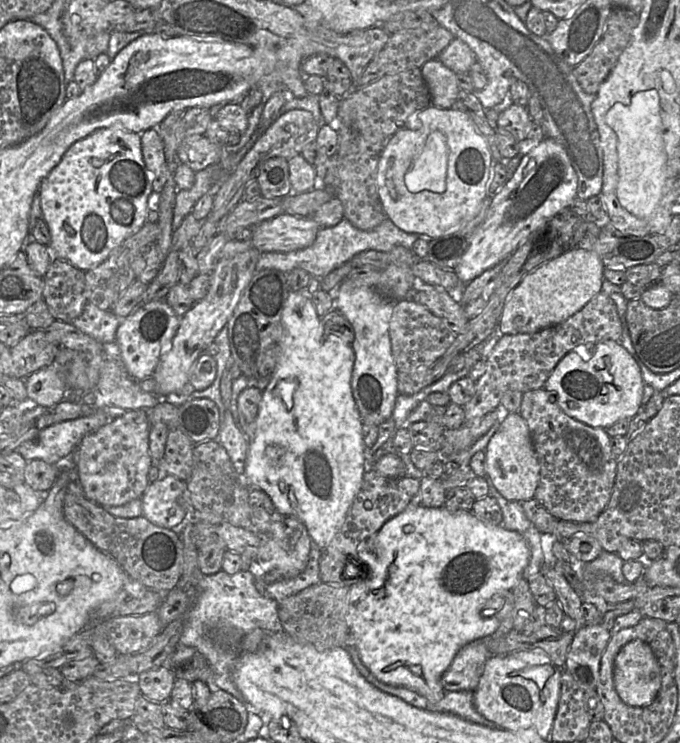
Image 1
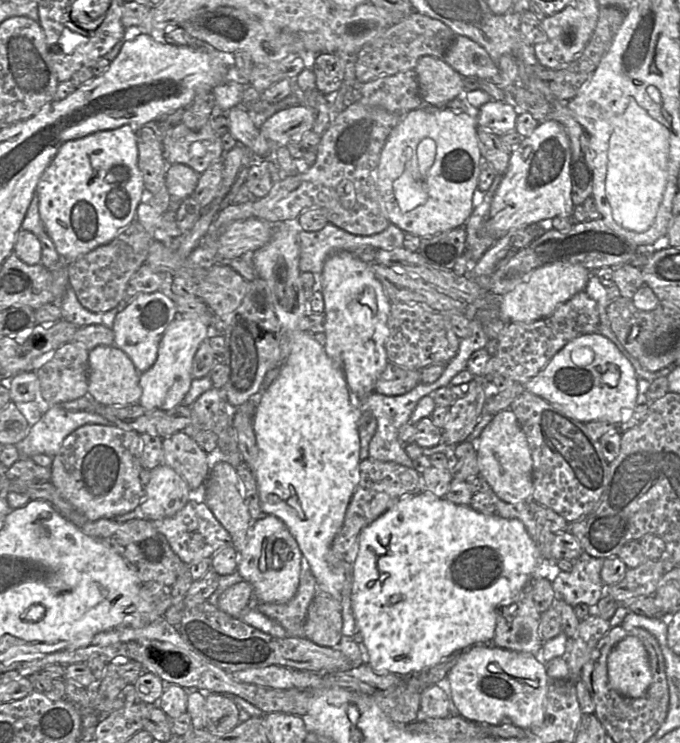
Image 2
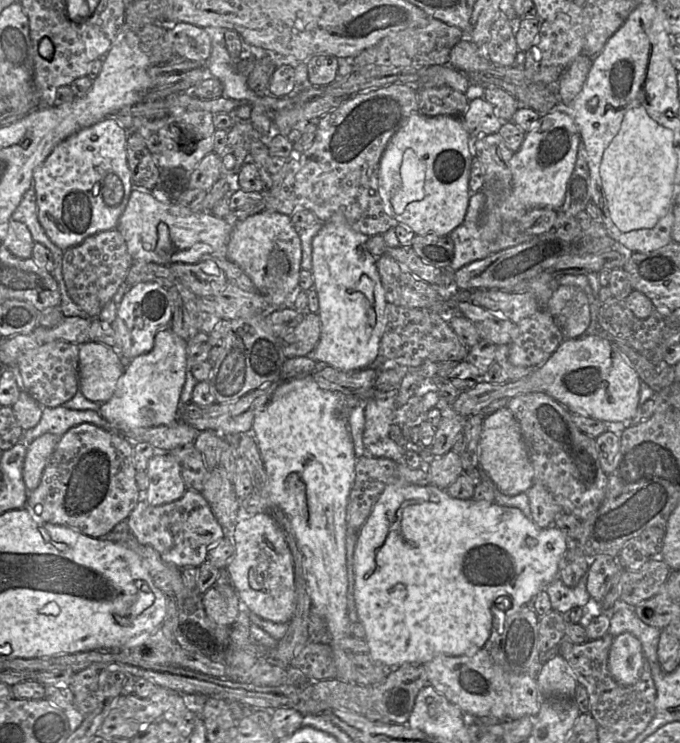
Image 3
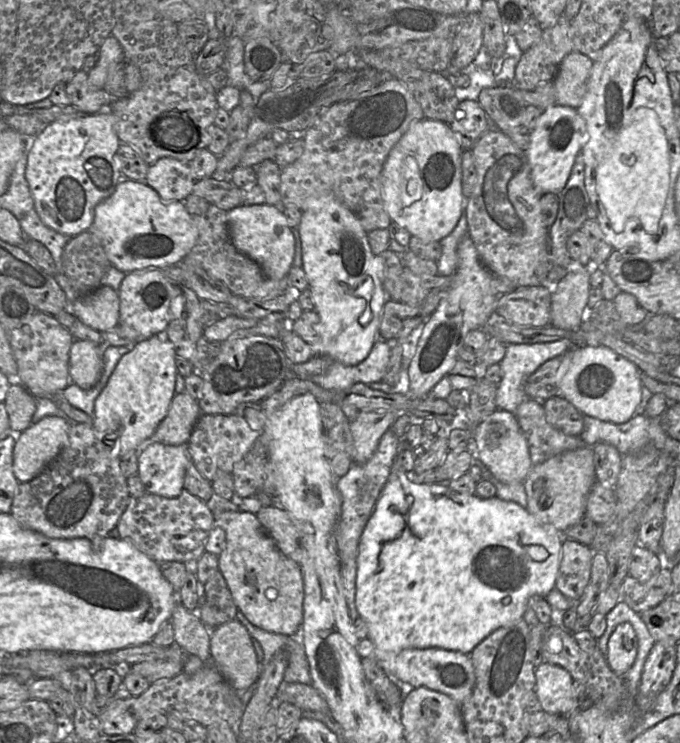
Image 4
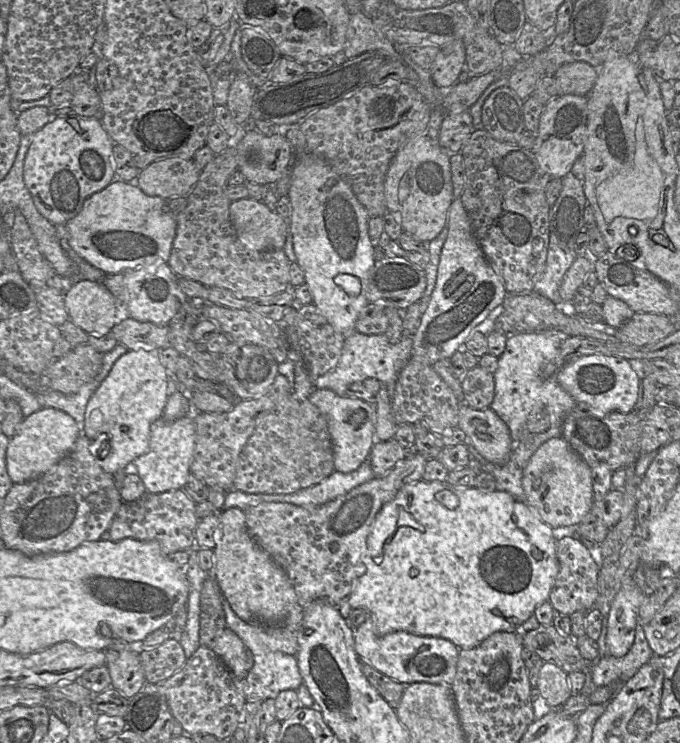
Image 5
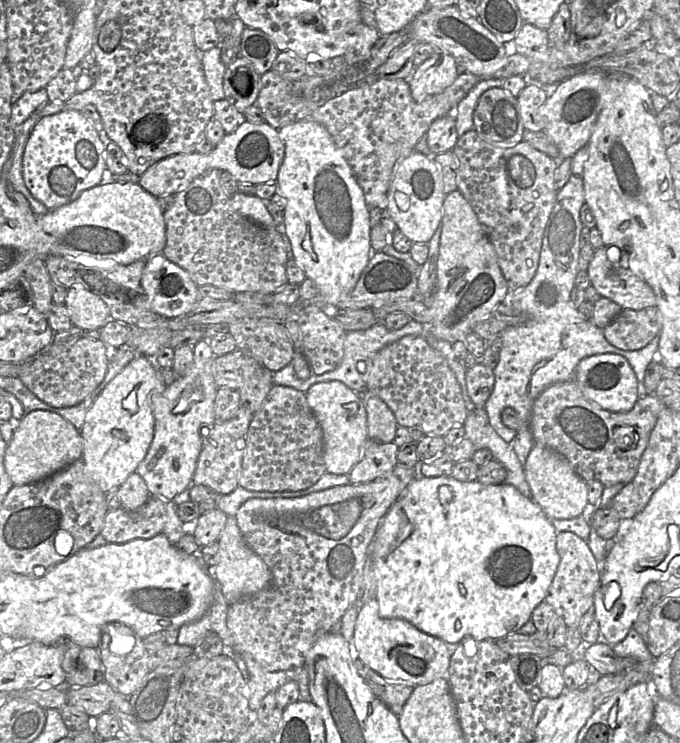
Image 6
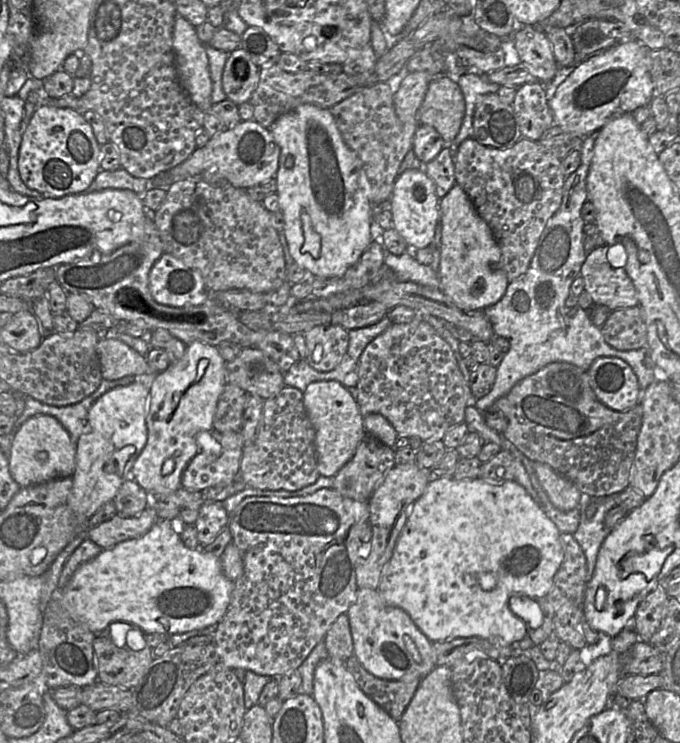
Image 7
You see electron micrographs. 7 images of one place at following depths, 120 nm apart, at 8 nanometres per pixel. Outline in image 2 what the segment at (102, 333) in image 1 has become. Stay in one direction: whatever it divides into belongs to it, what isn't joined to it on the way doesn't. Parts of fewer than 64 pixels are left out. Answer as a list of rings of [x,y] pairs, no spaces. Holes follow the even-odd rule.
[[[69,286],[60,303],[62,318],[78,327],[101,324],[112,328],[118,308],[105,312],[92,312],[79,302],[73,288]]]

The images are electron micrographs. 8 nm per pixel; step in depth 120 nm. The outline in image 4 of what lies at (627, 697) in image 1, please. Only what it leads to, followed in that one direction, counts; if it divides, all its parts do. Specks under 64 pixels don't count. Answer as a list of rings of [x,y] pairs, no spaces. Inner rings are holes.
[[[630,623],[619,624],[608,641],[606,659],[616,675],[625,674],[634,664],[638,639]]]

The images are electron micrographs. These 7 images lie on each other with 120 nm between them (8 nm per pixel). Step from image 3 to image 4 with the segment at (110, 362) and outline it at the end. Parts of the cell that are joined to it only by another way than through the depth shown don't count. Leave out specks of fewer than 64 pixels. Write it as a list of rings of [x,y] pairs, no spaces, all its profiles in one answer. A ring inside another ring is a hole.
[[[74,340],[69,352],[69,374],[73,383],[90,389],[99,381],[103,371],[104,345],[88,340]]]

